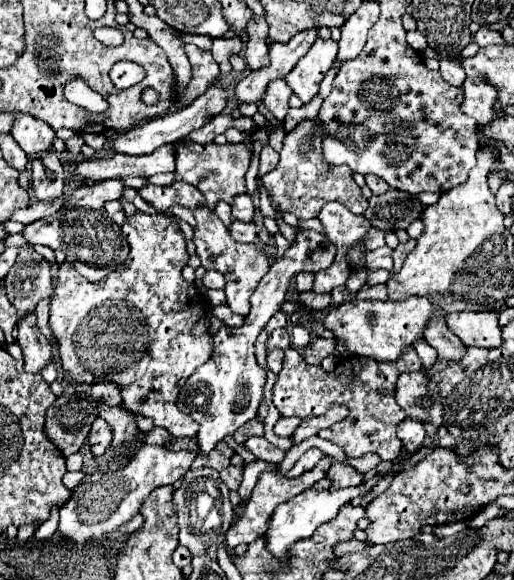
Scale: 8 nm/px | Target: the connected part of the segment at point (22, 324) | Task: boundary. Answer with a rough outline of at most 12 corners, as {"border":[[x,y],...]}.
{"border":[[27,313],[17,323],[25,371],[39,373],[53,359],[47,337]]}

